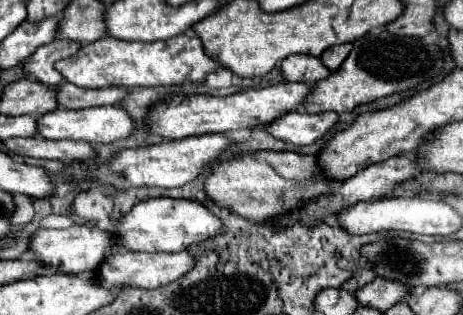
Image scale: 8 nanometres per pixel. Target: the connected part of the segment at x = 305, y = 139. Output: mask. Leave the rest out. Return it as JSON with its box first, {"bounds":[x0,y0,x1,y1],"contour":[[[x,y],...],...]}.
{"bounds":[267,112,339,146],"contour":[[[289,112],[287,116],[275,120],[275,124],[271,122],[267,130],[279,140],[291,142],[295,146],[303,146],[303,144],[315,144],[337,122],[339,122],[339,114],[335,112],[321,112],[321,114]]]}

